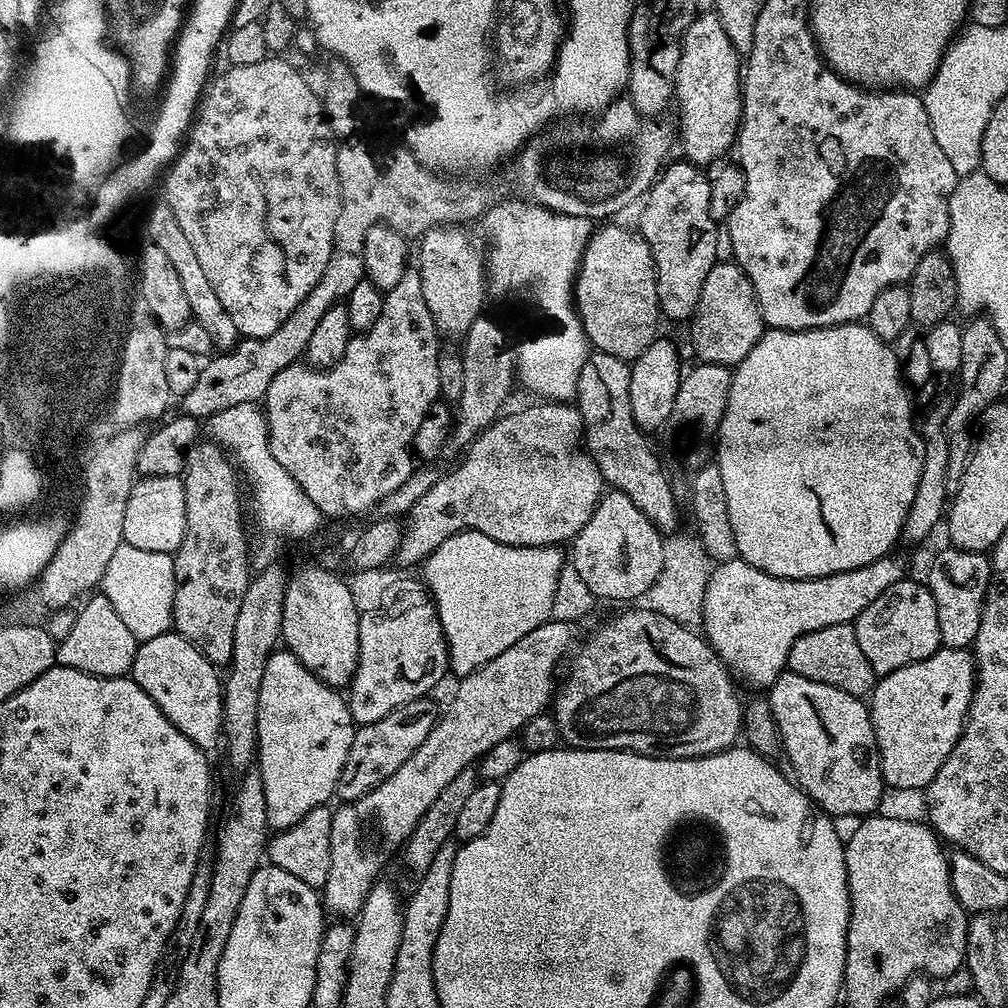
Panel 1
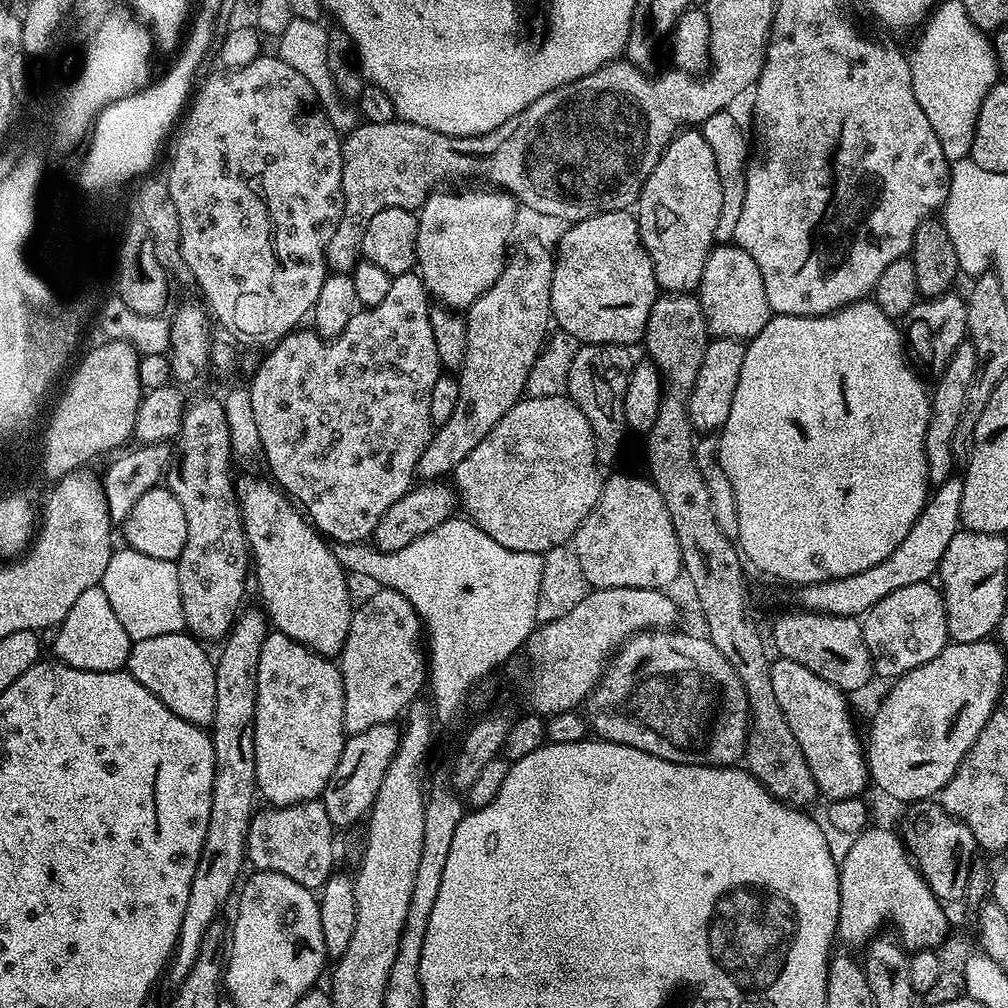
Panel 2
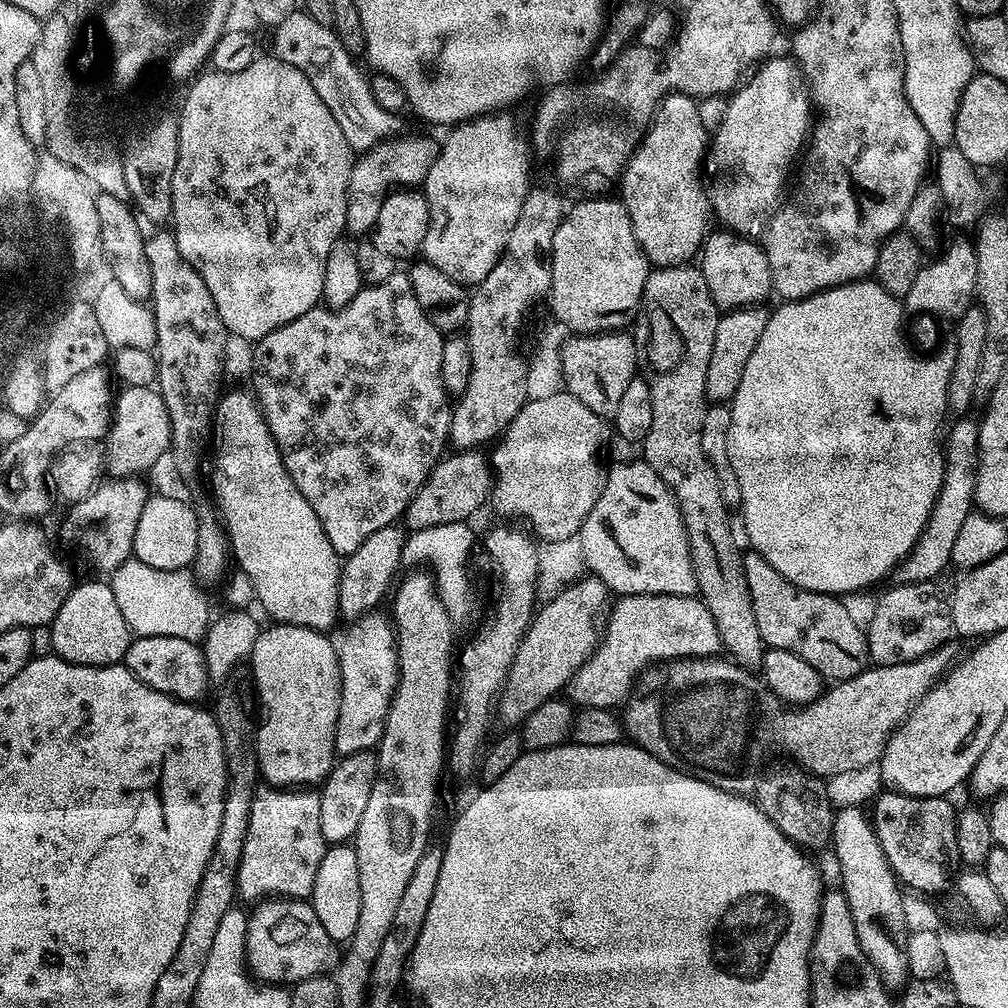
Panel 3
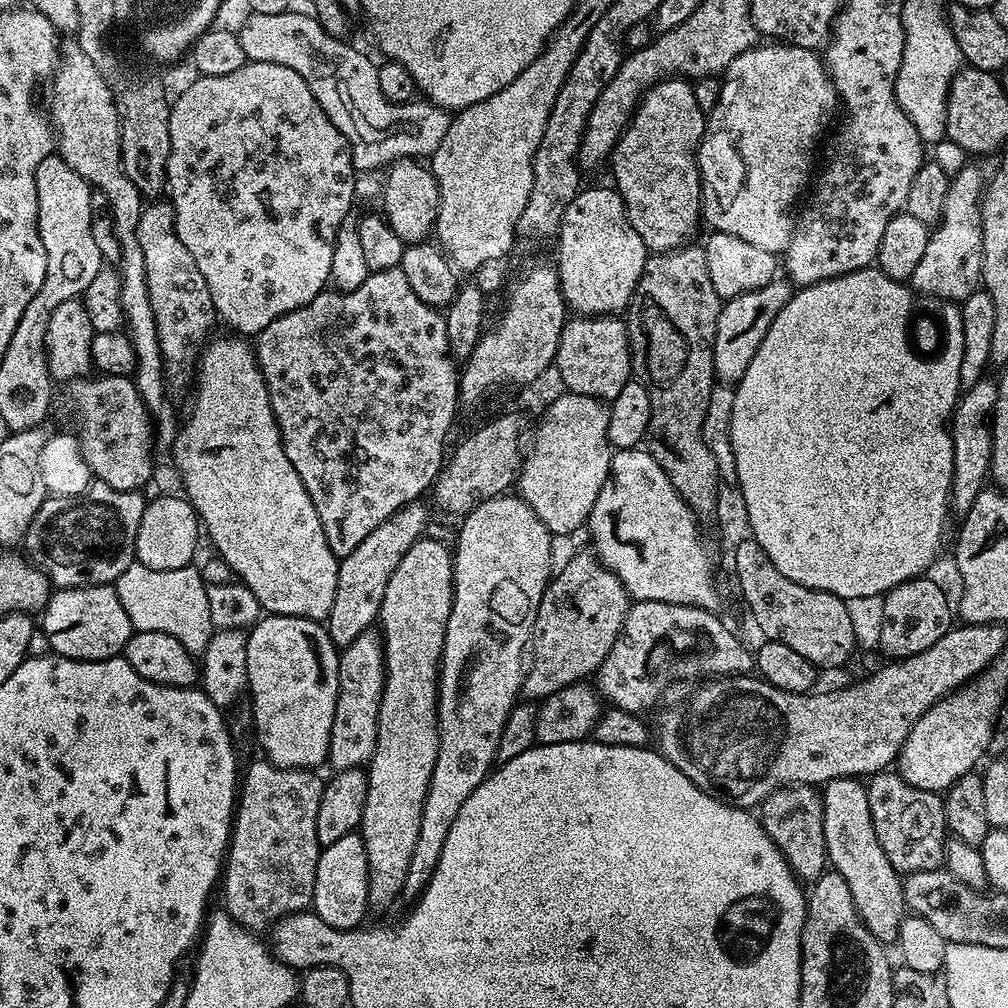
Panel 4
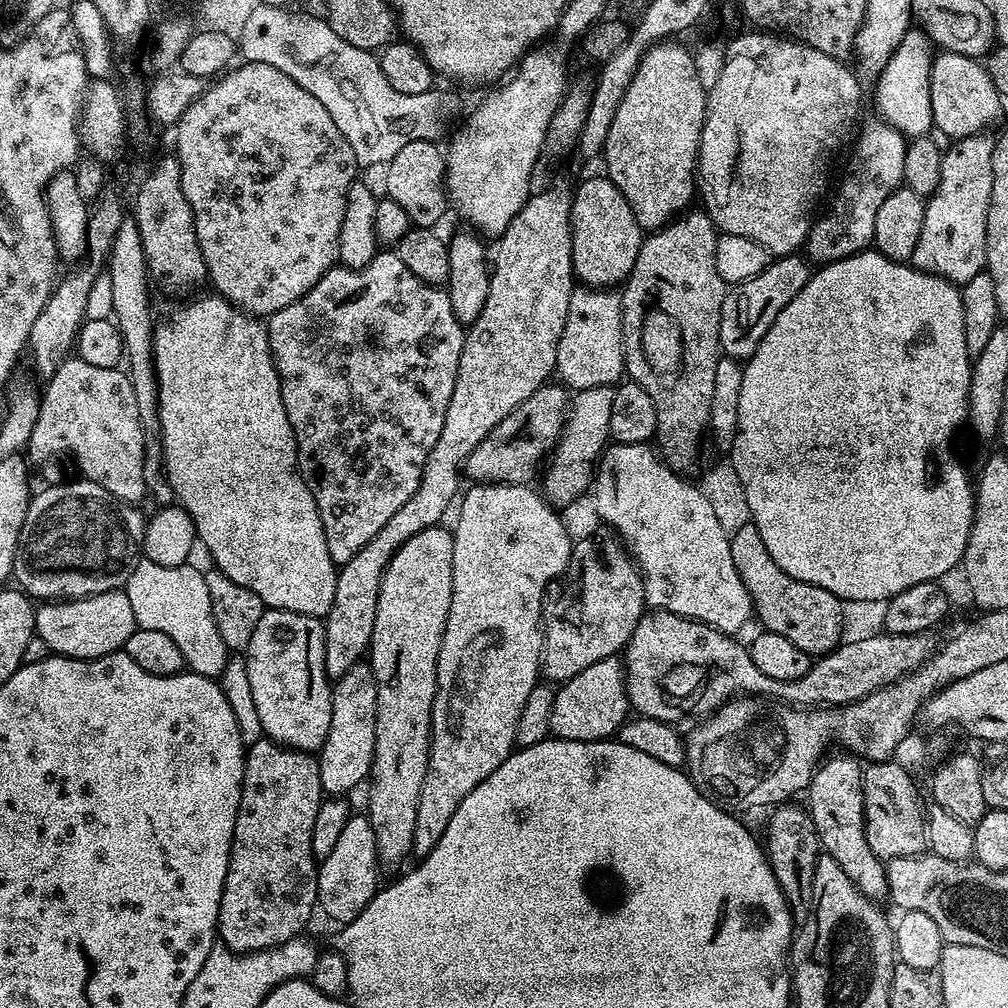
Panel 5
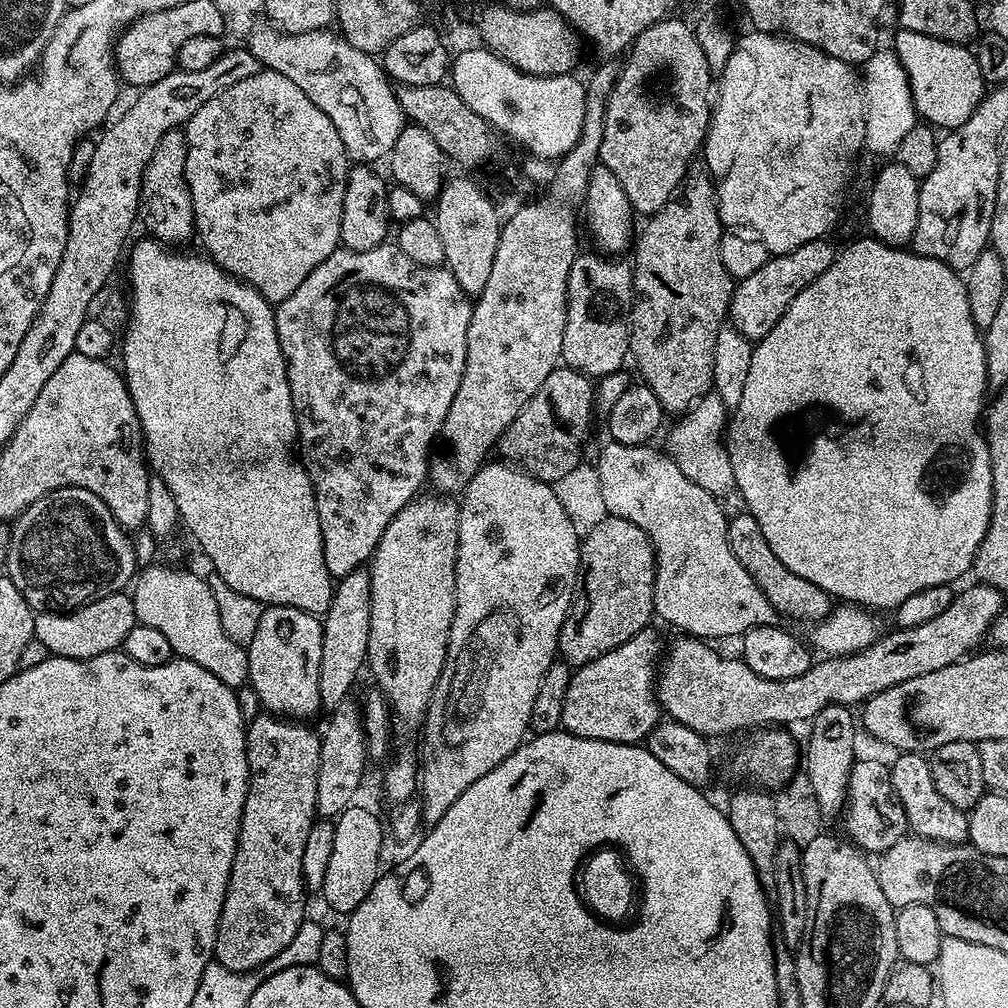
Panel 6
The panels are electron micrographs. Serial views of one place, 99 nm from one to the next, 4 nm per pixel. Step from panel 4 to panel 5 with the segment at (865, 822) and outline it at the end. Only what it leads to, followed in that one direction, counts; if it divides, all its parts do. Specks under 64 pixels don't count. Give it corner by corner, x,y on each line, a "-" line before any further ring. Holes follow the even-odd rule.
851,754
839,755
829,755
812,775
806,789
806,808
820,836
821,849
834,858
842,870
846,870
846,878
858,886
866,899
880,902
880,899
888,896
888,869
885,861
880,860
874,850
870,850
870,842
866,842
862,764

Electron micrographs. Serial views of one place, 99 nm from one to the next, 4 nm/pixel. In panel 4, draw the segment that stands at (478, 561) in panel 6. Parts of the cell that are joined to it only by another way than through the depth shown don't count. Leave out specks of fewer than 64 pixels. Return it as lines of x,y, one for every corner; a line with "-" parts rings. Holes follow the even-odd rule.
505,494
502,496
492,496
489,500
483,500
477,508
472,509
459,521
460,533
456,536
456,548
454,544
454,555
452,557
452,609
450,610
450,618
446,622
446,638
442,646
442,658
440,659
440,682
438,685
438,699
436,701
436,717
438,718
438,726
440,727
440,741
438,742
438,758
434,762
434,774
430,774
430,786
426,794
426,802
422,806
422,826
418,826
418,842
414,842
414,854
410,854
410,870
406,870
406,882
404,883
404,891
402,893
403,899
408,902
415,902
420,899
420,895
426,890
426,886
430,882
430,878
434,874
434,870
438,866
438,858
442,858
442,846
446,846
446,834
450,834
450,826
454,826
454,818
458,818
458,810
462,810
462,802
466,802
466,798
470,798
470,794
474,794
474,790
479,784
488,777
488,773
493,771
494,765
497,763
496,751
498,750
498,742
502,738
502,730
506,726
506,718
510,714
510,710
515,708
522,696
522,689
524,687
524,674
526,671
526,649
529,647
532,638
532,627
534,626
534,618
538,614
538,606
542,602
542,594
548,589
548,581
553,575
551,566
551,540
553,535
549,532
548,527
540,521
538,514
534,514
534,510
530,510
530,506
525,500
520,499
516,494

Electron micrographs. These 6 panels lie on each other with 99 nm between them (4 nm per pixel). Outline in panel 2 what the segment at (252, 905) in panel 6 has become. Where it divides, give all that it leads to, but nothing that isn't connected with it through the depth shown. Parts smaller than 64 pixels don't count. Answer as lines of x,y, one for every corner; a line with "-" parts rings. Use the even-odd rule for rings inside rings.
323,799
307,800
285,808
262,808
253,811
248,827
247,863
257,872
286,874
286,878
294,878
294,882
307,888
323,888
333,875
332,863
336,860
336,848
332,845
334,829

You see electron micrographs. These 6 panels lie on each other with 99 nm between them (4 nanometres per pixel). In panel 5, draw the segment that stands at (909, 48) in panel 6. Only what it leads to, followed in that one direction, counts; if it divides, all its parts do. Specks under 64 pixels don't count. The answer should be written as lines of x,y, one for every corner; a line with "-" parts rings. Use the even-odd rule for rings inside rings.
941,51
933,59
930,70
930,110
935,131
948,136
949,141
955,142
967,136
979,136
1000,116
1002,97
994,88
985,65
979,59
953,52

